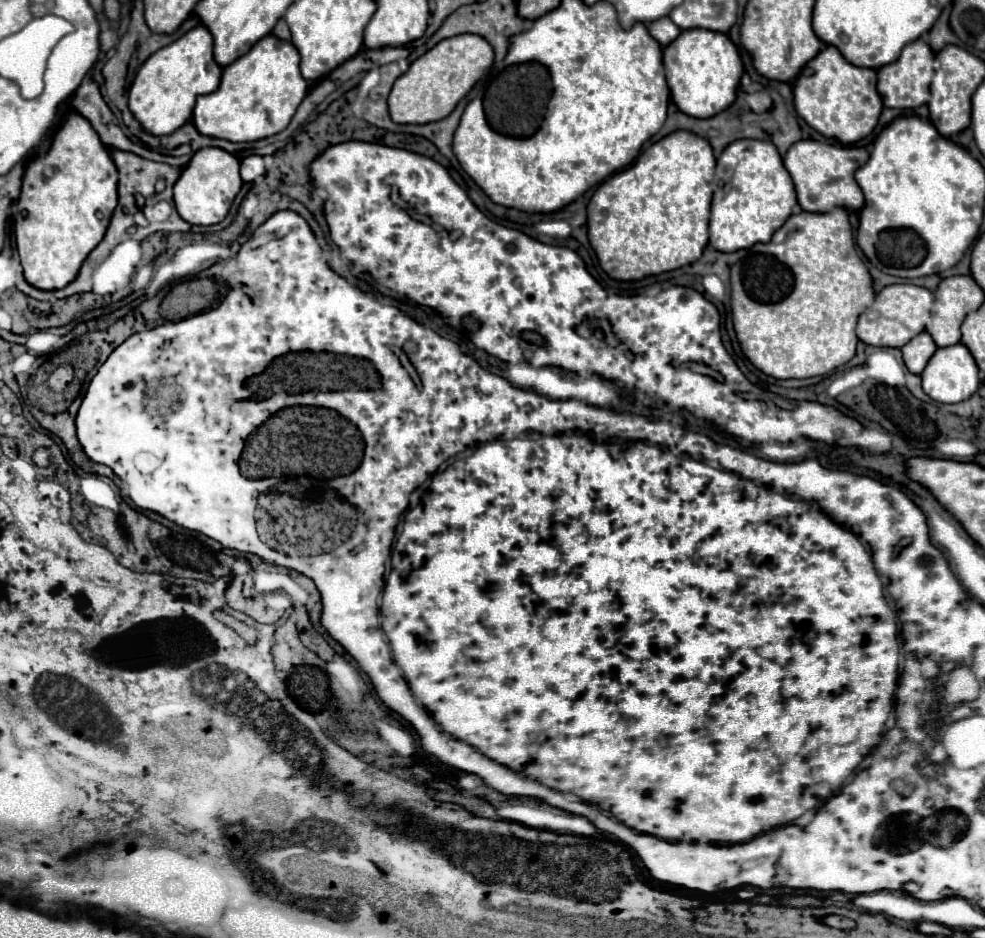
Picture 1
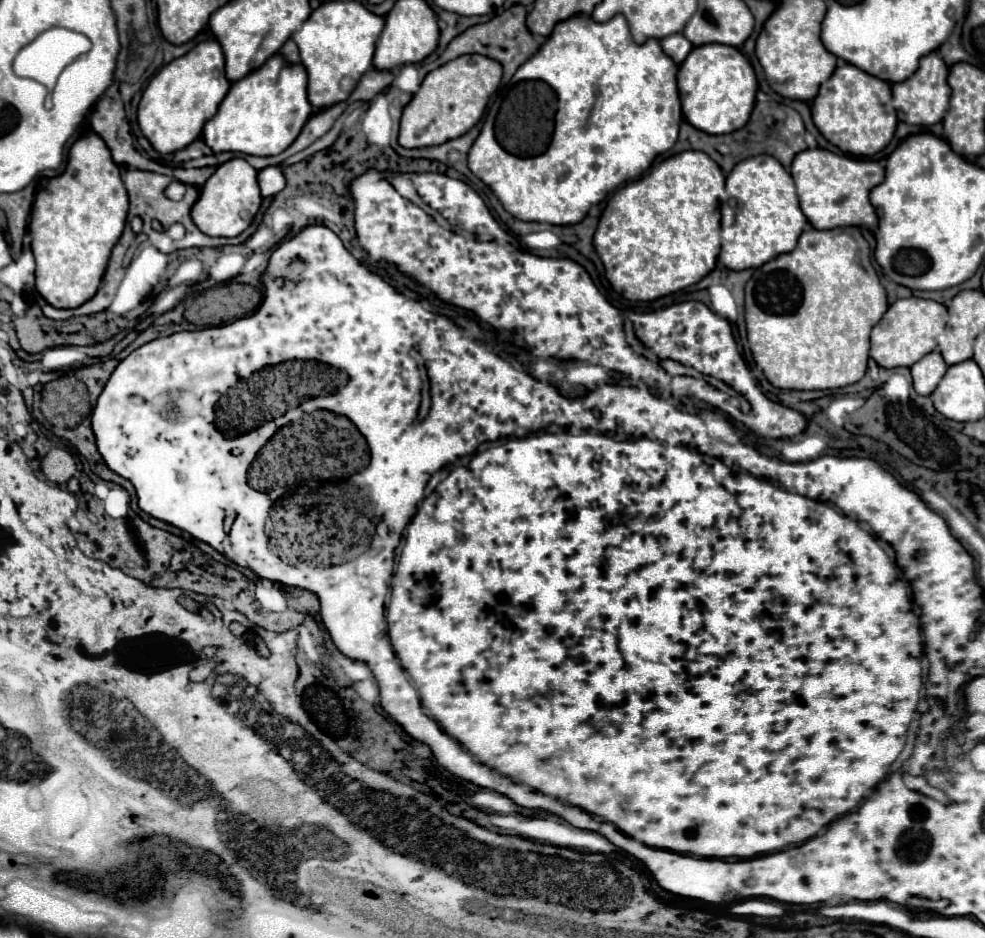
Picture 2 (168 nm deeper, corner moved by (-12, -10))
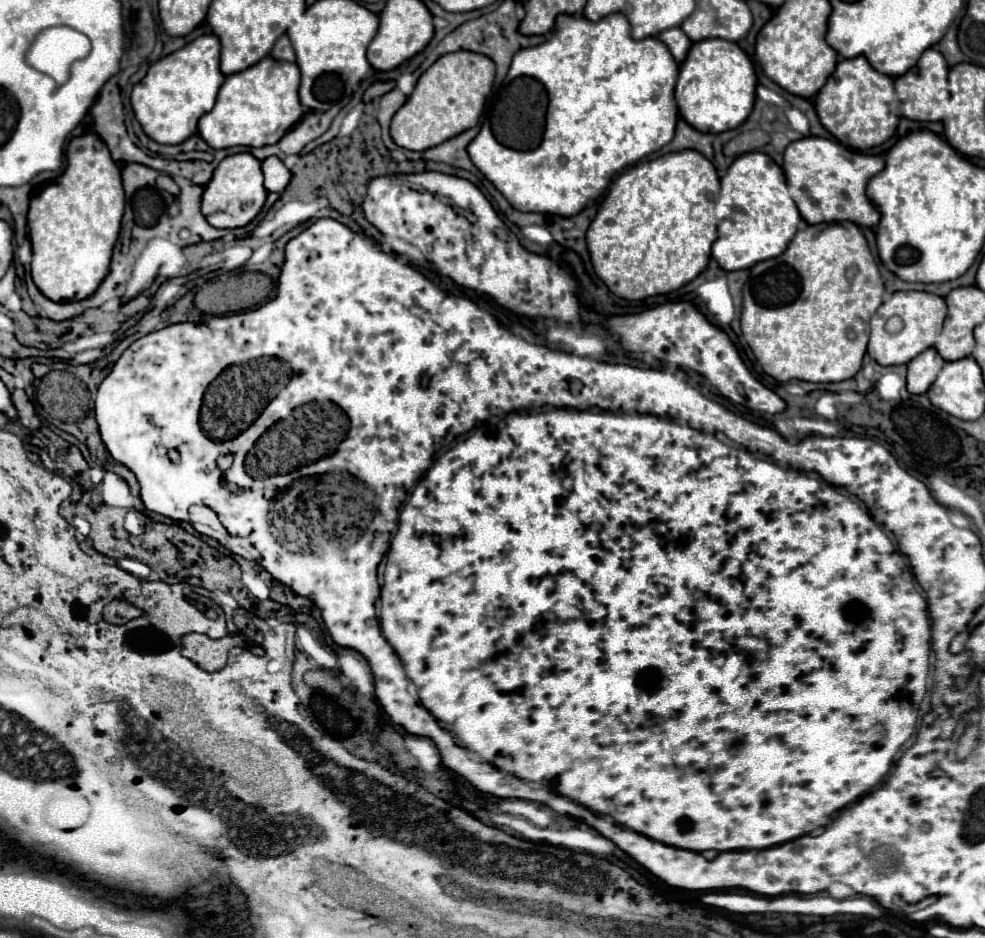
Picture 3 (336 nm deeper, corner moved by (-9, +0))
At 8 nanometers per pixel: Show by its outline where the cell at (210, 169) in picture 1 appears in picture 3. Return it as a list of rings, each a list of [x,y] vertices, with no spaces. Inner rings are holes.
[[[238,153],[222,159],[214,171],[212,181],[204,187],[202,195],[202,213],[208,223],[216,229],[236,229],[248,225],[264,207],[268,191],[264,189],[264,177],[260,161],[250,153]]]

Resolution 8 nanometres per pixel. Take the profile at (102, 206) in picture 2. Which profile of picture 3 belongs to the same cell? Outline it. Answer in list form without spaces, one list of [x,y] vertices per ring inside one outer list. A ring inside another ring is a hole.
[[[88,133],[88,135],[76,137],[74,141],[70,141],[68,151],[66,151],[66,159],[68,159],[68,165],[66,165],[64,175],[62,175],[58,181],[54,181],[54,183],[50,183],[48,187],[44,187],[42,193],[36,195],[36,197],[30,201],[30,211],[28,211],[28,229],[30,229],[30,241],[32,241],[32,279],[34,279],[36,287],[42,291],[42,295],[46,295],[46,297],[52,299],[52,301],[80,301],[80,299],[90,297],[90,295],[98,289],[98,285],[104,281],[104,277],[106,277],[108,271],[110,271],[112,249],[114,249],[114,243],[116,243],[116,239],[118,239],[118,233],[120,233],[120,219],[122,219],[122,213],[124,213],[124,189],[122,189],[120,169],[118,169],[116,163],[112,161],[108,147],[104,145],[104,141],[102,141],[98,135]]]

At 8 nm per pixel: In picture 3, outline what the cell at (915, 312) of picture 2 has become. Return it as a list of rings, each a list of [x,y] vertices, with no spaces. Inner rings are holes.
[[[896,291],[886,303],[880,305],[880,309],[870,321],[872,331],[870,331],[868,355],[878,365],[906,365],[928,347],[934,347],[934,343],[938,341],[938,335],[942,333],[947,316],[948,307],[945,297],[938,297],[924,291]],[[892,315],[898,315],[904,321],[904,329],[900,333],[888,333],[884,329],[886,319],[890,319]]]

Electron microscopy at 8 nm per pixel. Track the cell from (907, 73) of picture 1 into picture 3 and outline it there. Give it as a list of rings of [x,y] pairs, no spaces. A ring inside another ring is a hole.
[[[926,49],[918,63],[902,77],[894,81],[900,99],[900,111],[912,121],[942,121],[946,115],[946,105],[950,99],[948,91],[948,63],[936,49]]]

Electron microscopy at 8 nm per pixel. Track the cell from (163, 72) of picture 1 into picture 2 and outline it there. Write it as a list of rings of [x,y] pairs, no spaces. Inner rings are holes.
[[[203,41],[203,43],[195,45],[183,57],[165,65],[151,79],[151,83],[143,91],[143,97],[141,97],[141,103],[139,103],[139,127],[141,127],[143,135],[149,139],[149,143],[159,153],[179,151],[179,149],[187,147],[189,143],[193,143],[195,139],[201,137],[205,121],[209,121],[217,113],[217,107],[223,101],[223,97],[227,95],[229,87],[231,87],[231,81],[227,81],[227,77],[225,77],[225,57],[223,57],[221,45],[217,41]]]

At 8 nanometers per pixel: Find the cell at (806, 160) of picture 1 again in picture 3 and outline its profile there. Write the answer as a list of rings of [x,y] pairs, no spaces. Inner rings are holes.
[[[802,137],[792,141],[784,151],[784,175],[794,203],[806,223],[840,223],[852,221],[860,227],[876,227],[880,213],[866,197],[866,183],[884,169],[885,160],[878,155],[864,155],[848,149],[838,141],[824,137]]]

